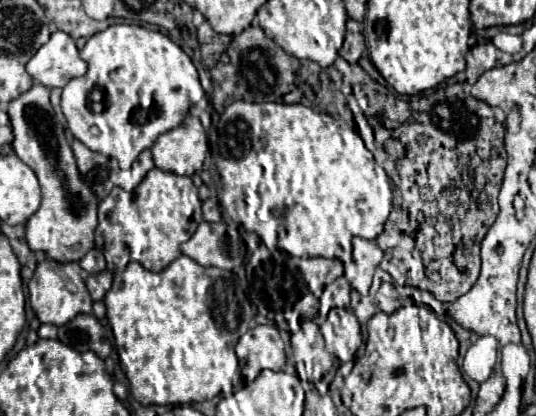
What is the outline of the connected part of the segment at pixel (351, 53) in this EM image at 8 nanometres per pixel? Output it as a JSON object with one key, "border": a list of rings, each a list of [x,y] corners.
{"border":[[[352,18],[346,22],[346,38],[344,38],[344,46],[342,46],[340,56],[344,56],[348,62],[358,62],[362,52],[366,50],[362,30],[364,30],[362,22],[356,22]]]}

